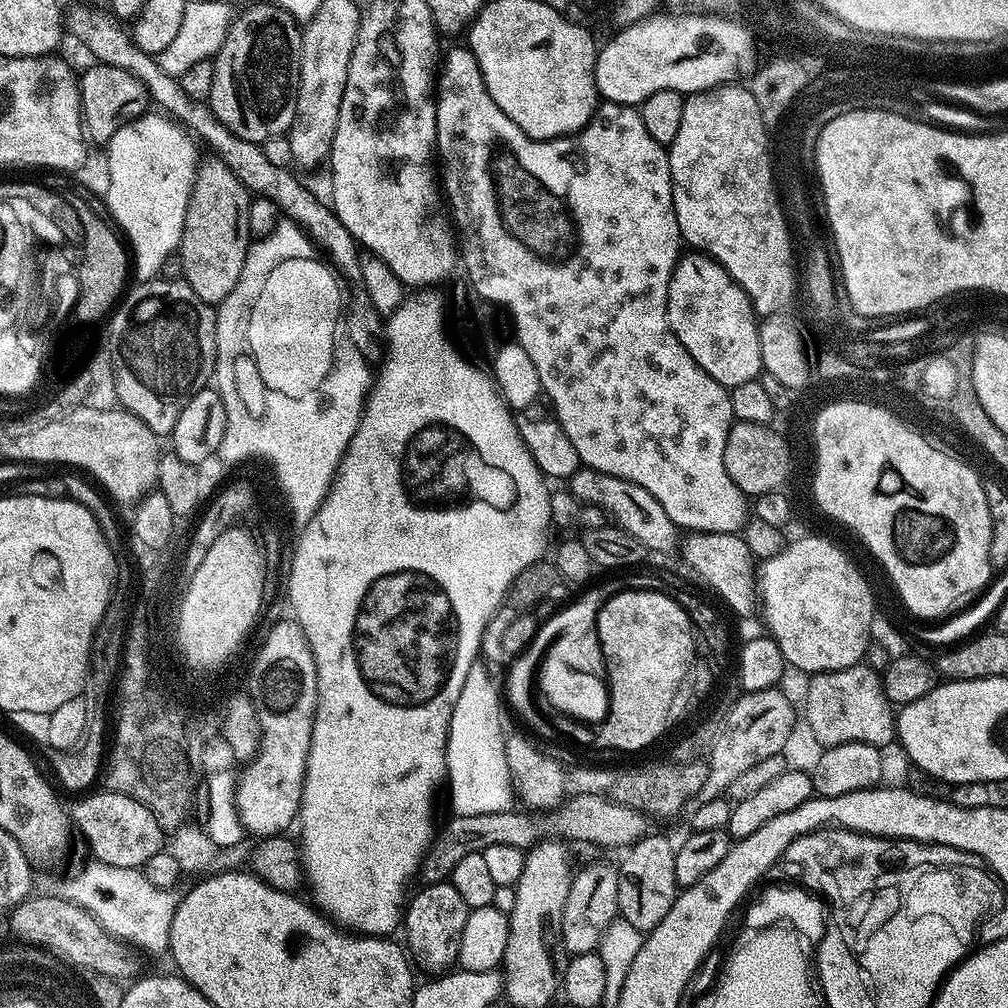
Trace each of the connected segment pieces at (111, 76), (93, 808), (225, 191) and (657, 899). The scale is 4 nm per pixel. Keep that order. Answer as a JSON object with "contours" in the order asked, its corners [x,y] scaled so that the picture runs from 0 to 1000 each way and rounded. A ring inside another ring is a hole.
{"contours":[[[[92,63],[83,72],[78,72],[79,117],[83,125],[84,136],[99,145],[106,144],[110,135],[123,123],[148,110],[149,98],[146,88],[135,76],[115,65]]],[[[106,784],[94,786],[87,788],[92,788],[92,790],[84,789],[79,792],[84,792],[84,794],[77,795],[72,802],[69,802],[70,816],[73,818],[74,824],[76,821],[83,828],[83,833],[87,836],[88,843],[91,844],[90,852],[109,859],[142,862],[143,857],[149,855],[149,851],[153,851],[153,847],[157,847],[165,837],[165,826],[163,822],[157,819],[157,812],[153,812],[153,808],[144,798],[129,792],[125,788],[117,788]]],[[[219,161],[199,162],[185,204],[185,220],[177,253],[181,260],[183,279],[200,296],[200,300],[216,304],[236,284],[240,264],[248,241],[246,204],[248,191],[240,181]]],[[[644,827],[618,846],[619,854],[613,857],[613,899],[614,912],[625,915],[640,927],[649,923],[665,899],[669,899],[673,888],[673,878],[669,867],[671,841],[659,829]]]]}

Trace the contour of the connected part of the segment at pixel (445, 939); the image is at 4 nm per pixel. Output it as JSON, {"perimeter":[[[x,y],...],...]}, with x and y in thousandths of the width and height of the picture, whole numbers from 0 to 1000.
{"perimeter":[[[446,875],[438,877],[421,877],[413,890],[406,892],[399,909],[399,925],[405,932],[404,939],[409,939],[408,947],[426,956],[433,962],[444,962],[454,953],[454,938],[458,938],[458,922],[466,902],[458,895],[458,887],[450,883]]]}

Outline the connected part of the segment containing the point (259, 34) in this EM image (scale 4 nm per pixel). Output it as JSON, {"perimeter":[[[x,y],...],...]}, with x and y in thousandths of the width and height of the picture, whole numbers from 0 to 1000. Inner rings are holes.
{"perimeter":[[[272,2],[256,4],[231,19],[224,42],[220,42],[218,51],[212,57],[212,89],[208,89],[204,102],[236,137],[261,144],[262,140],[283,134],[289,127],[298,84],[298,59],[301,56],[299,33],[299,25],[293,18]]]}

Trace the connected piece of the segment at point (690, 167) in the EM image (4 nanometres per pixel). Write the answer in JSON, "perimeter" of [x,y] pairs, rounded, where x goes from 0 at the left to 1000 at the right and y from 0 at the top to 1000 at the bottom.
{"perimeter":[[[723,81],[712,87],[701,87],[699,91],[686,92],[680,98],[673,133],[669,141],[662,144],[667,199],[676,239],[719,266],[746,298],[751,314],[757,315],[777,311],[783,305],[781,302],[790,290],[790,270],[786,267],[788,257],[778,243],[774,214],[770,214],[770,206],[766,206],[762,167],[758,167],[758,135],[754,135],[756,113],[743,88],[732,84]]]}

